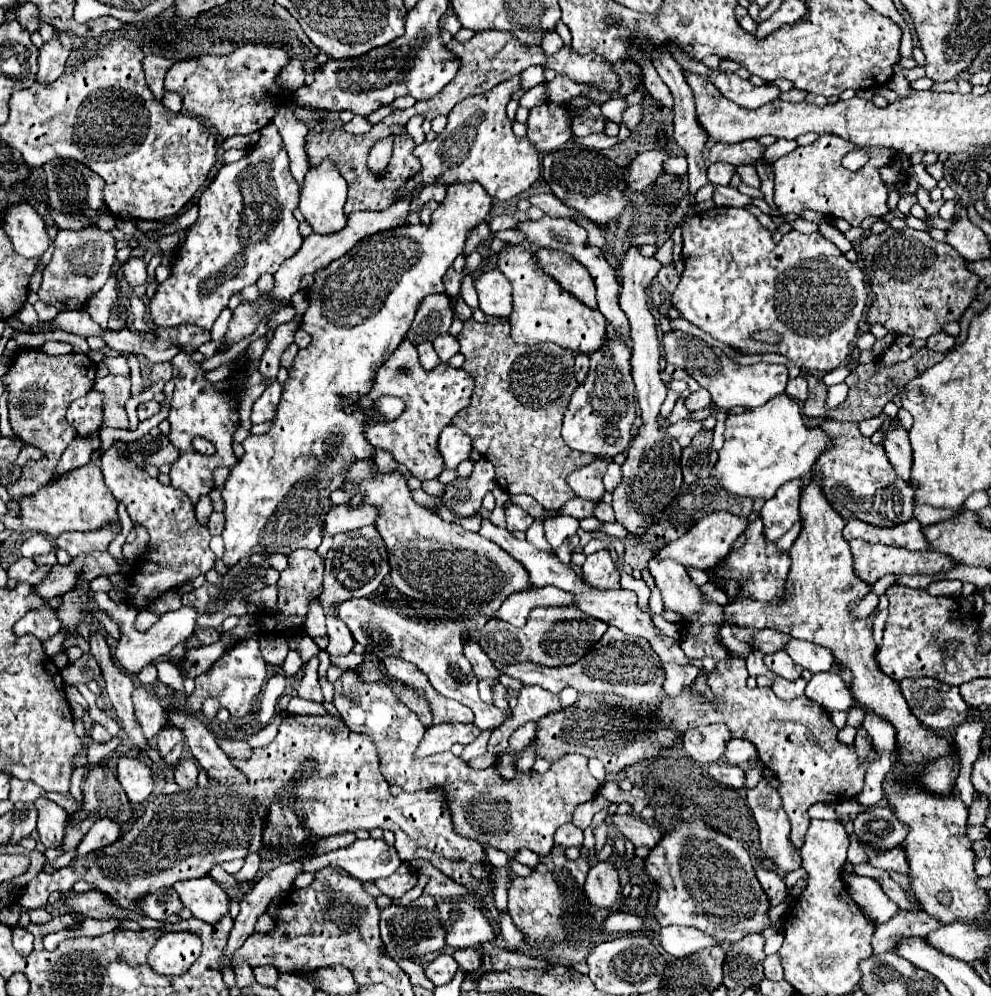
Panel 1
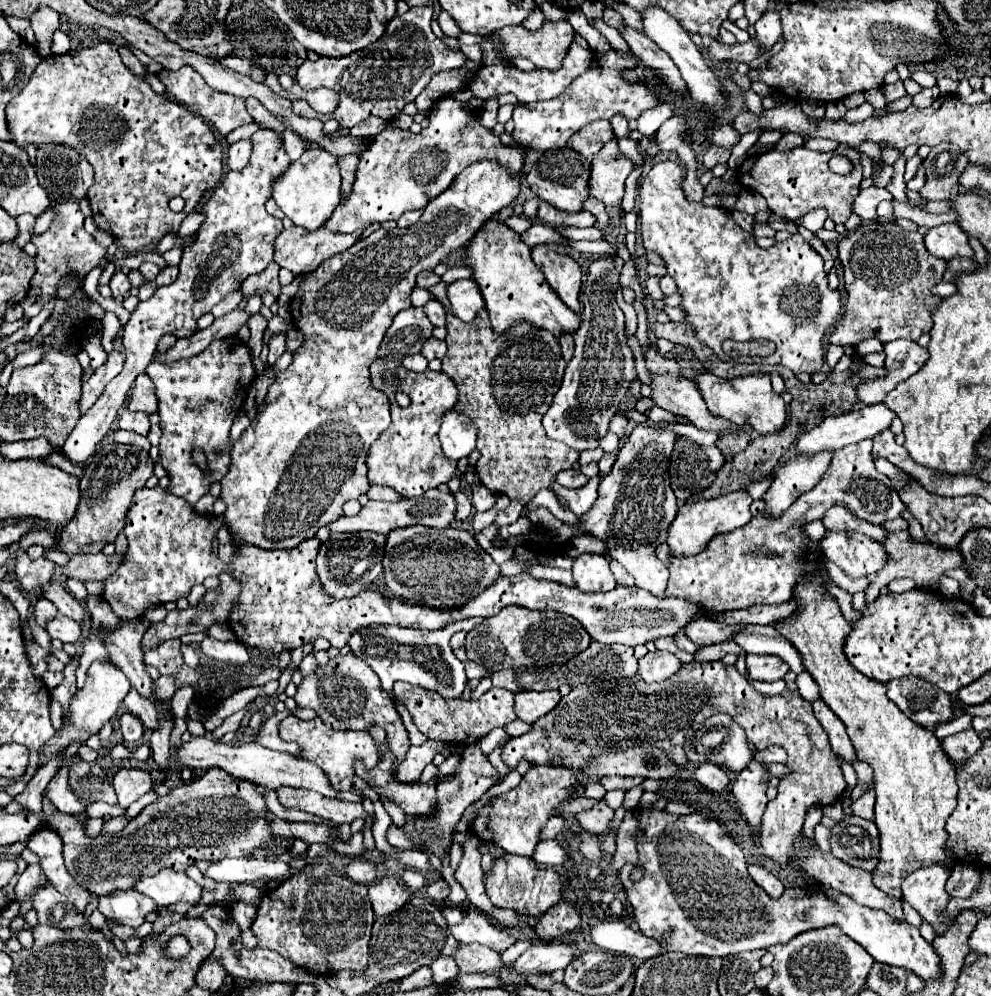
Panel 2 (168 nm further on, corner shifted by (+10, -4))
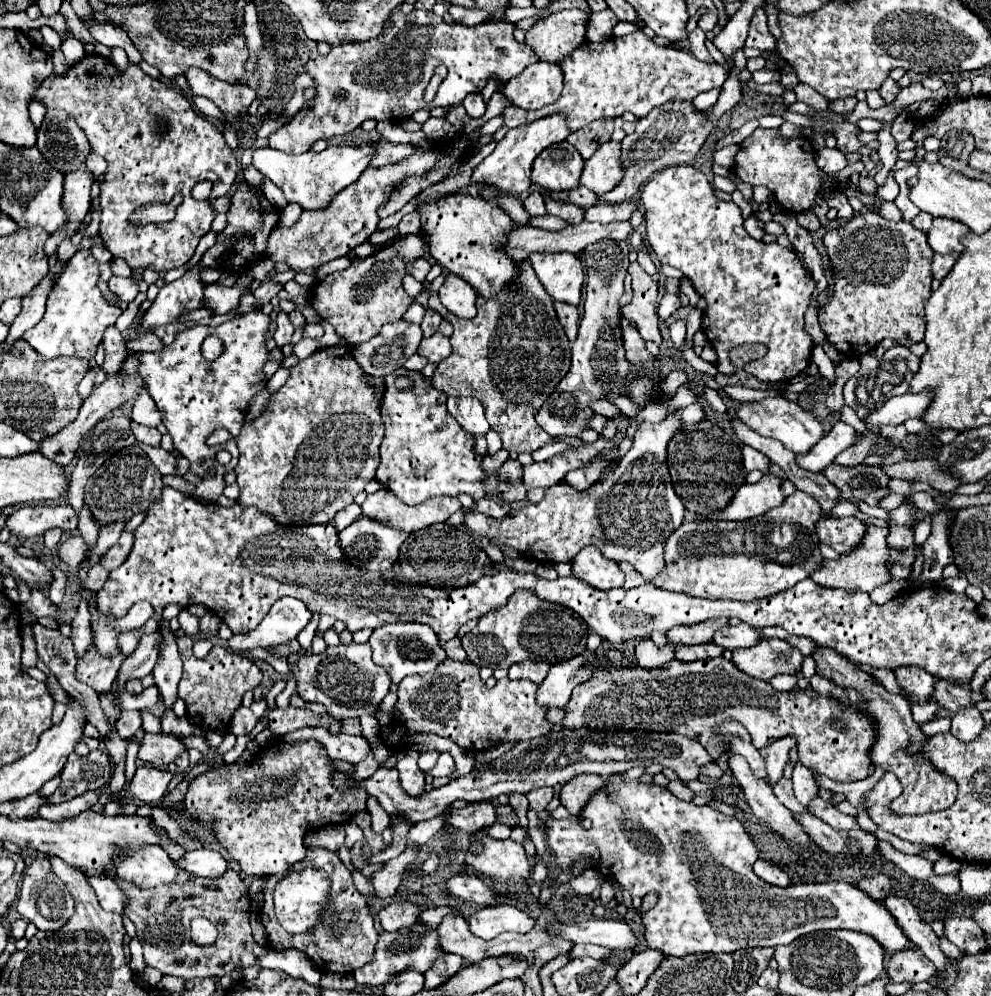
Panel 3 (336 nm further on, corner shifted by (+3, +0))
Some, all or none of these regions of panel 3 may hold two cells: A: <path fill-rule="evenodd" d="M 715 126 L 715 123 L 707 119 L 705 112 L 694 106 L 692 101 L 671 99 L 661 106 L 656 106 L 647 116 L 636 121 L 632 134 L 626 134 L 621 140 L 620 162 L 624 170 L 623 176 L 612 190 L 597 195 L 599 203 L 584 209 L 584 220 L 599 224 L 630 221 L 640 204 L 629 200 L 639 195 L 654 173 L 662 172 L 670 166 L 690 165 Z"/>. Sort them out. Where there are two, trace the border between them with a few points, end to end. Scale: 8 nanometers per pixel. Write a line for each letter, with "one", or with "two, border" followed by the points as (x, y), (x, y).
A: two, border (628, 201), (620, 203), (599, 202)

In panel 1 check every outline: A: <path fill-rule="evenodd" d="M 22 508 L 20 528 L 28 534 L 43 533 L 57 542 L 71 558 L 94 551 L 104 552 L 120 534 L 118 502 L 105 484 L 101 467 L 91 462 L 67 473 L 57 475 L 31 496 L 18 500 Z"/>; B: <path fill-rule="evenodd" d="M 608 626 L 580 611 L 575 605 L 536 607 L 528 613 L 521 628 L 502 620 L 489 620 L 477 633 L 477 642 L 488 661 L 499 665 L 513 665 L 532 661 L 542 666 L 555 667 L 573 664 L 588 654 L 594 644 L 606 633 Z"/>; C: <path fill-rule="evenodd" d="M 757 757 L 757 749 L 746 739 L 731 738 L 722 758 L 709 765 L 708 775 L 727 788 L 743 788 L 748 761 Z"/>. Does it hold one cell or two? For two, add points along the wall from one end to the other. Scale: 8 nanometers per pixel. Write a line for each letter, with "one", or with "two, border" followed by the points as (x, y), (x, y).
A: two, border (117, 520), (88, 531), (64, 531), (55, 539)
B: one
C: two, border (720, 760), (740, 765), (745, 770)

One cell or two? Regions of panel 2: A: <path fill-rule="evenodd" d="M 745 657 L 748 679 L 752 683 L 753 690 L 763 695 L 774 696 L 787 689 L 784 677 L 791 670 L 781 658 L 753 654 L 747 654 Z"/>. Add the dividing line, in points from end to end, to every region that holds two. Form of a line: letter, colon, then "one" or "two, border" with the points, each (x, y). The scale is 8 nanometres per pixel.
A: two, border (783, 679), (776, 679), (774, 681), (750, 680)

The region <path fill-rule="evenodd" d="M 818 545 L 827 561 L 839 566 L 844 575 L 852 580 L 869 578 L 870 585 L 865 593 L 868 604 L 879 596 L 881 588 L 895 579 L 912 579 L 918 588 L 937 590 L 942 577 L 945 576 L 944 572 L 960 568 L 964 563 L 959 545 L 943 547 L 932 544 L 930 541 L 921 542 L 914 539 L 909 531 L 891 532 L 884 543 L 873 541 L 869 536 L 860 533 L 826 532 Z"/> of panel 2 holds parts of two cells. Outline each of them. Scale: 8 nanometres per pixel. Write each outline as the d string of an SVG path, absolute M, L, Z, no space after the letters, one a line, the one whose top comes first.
M909 531L891 532L891 535L887 537L887 541L882 543L882 546L891 555L891 562L888 562L888 565L883 570L867 576L870 580L870 585L868 585L865 593L865 599L868 604L872 603L879 596L881 588L895 579L912 579L918 588L937 590L942 577L945 576L944 572L946 570L960 568L964 563L964 556L960 551L959 545L956 547L943 547L932 544L930 541L921 542L914 539Z
M826 532L818 545L827 561L839 566L852 580L879 572L891 562L891 555L882 543L865 534Z

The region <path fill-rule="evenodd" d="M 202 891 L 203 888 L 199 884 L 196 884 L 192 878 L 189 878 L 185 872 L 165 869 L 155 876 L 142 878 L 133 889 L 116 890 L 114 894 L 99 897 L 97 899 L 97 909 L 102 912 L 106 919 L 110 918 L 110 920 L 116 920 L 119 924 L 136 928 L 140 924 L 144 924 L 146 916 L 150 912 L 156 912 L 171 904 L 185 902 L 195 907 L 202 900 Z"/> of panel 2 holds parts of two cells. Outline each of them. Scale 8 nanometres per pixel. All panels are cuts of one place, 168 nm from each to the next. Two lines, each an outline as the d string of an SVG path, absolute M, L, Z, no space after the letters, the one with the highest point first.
M165 869L155 876L142 878L134 889L152 898L159 909L177 902L185 902L195 907L200 904L203 891L185 872L174 869Z
M136 889L116 890L114 894L99 897L97 909L106 919L116 920L119 924L136 928L144 924L146 916L150 912L156 912L159 908L156 902L148 896L144 896Z

